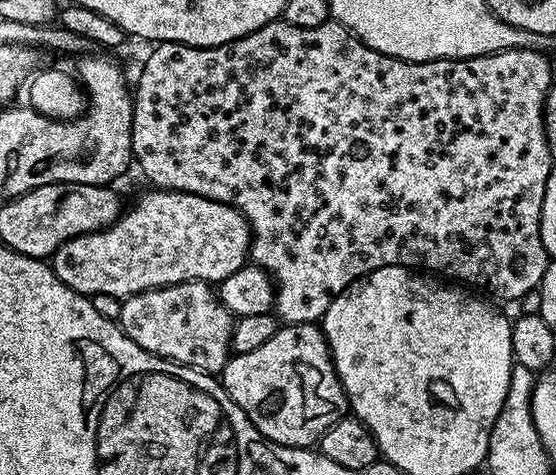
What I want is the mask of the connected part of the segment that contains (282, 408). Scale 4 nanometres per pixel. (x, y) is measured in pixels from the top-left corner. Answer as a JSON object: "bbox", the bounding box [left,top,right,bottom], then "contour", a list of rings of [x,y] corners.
{"bbox":[222,322,348,446],"contour":[[[310,322],[281,325],[274,336],[254,348],[254,352],[232,354],[223,368],[222,385],[230,400],[255,424],[256,431],[280,446],[301,445],[296,414],[317,413],[332,396],[342,396],[342,402],[348,402],[348,395],[336,376],[324,331]]]}

